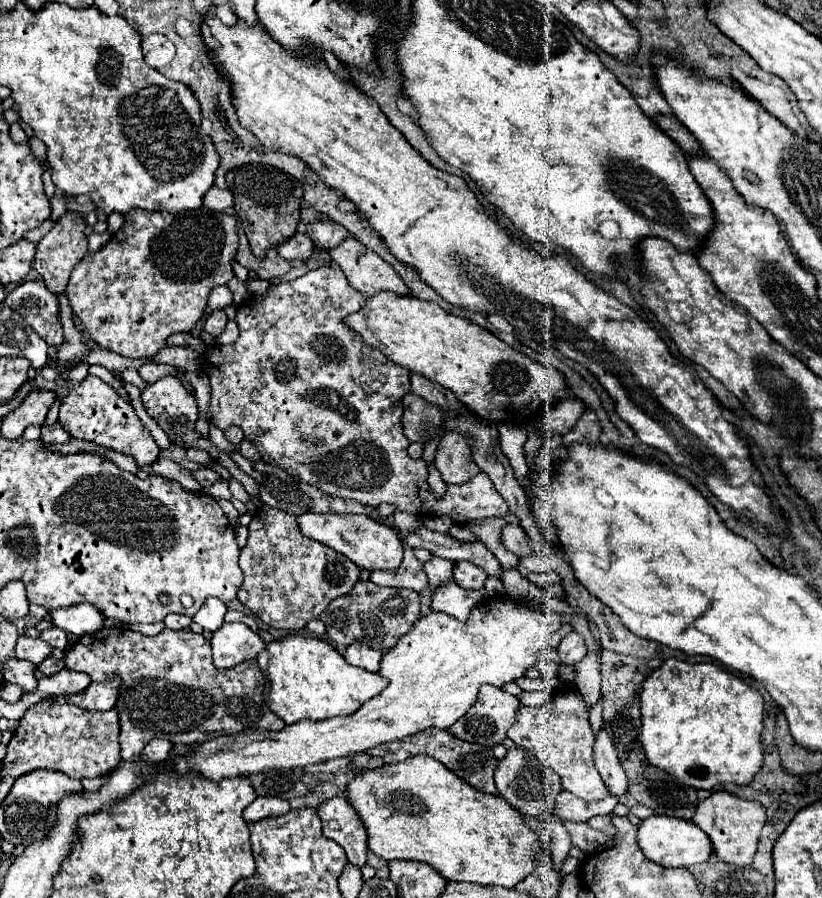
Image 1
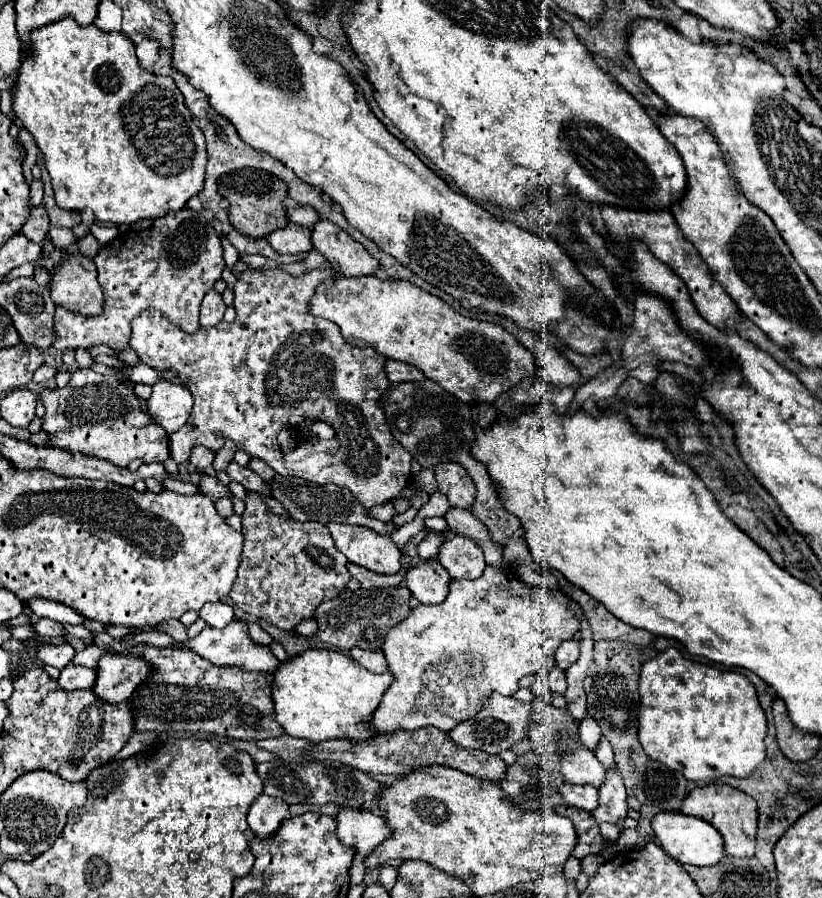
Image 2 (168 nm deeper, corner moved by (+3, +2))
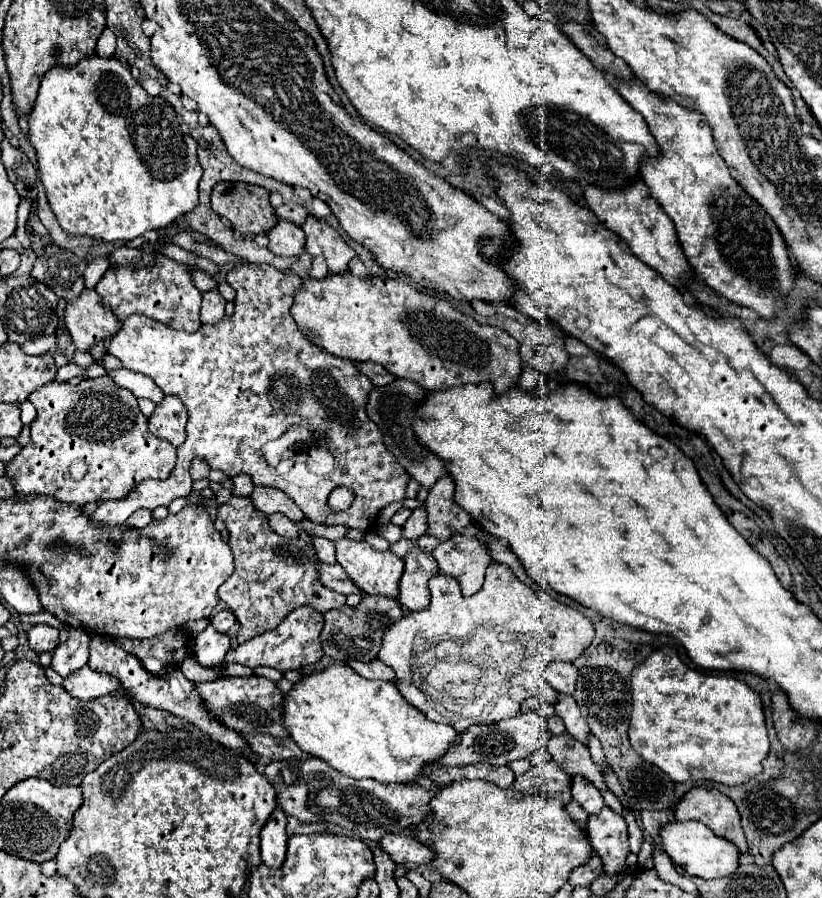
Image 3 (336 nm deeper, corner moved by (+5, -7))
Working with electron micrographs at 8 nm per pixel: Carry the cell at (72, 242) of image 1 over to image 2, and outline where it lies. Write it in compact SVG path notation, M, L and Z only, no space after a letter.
M66 249L60 263L50 271L50 297L56 305L100 315L102 287L96 281L96 267L78 249Z

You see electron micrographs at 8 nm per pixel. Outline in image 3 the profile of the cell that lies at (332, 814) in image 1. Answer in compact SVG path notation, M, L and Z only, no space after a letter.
M394 834L394 836L384 836L380 840L380 846L392 856L392 860L396 864L422 864L422 866L430 866L432 860L436 858L436 854L420 844L414 836L400 836L400 834Z

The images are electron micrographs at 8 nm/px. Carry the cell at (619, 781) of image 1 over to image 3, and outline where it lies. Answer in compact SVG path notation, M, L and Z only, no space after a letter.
M602 808L600 814L589 815L586 834L594 852L602 858L604 872L620 880L626 874L626 858L630 854L626 820L610 808Z

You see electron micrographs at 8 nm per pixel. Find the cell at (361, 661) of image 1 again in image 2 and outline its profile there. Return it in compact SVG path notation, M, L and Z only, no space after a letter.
M352 647L352 649L350 649L350 657L352 657L358 665L362 665L364 669L368 669L368 671L372 671L372 673L384 673L384 671L388 669L382 651L364 651L364 649L360 649L360 647Z

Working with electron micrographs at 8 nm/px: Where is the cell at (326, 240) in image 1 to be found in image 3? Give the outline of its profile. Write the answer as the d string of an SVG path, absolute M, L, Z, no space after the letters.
M282 204L282 206L278 206L276 208L276 214L280 216L280 218L284 218L284 220L290 220L290 222L296 222L298 226L302 226L304 224L304 220L306 220L306 216L308 216L308 212L306 212L306 208L304 206L300 206L300 204Z

